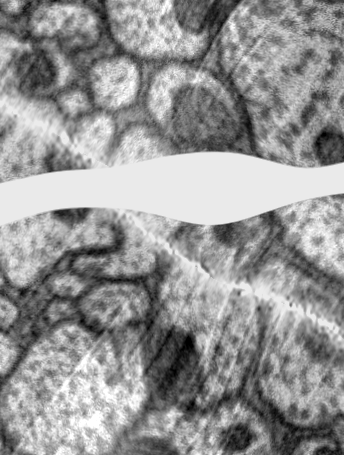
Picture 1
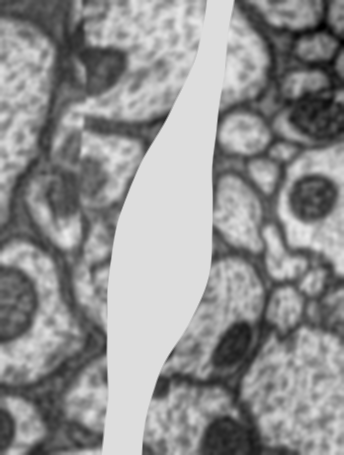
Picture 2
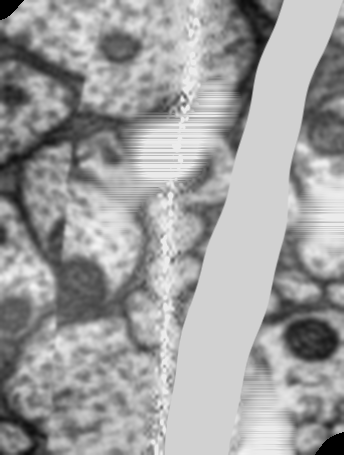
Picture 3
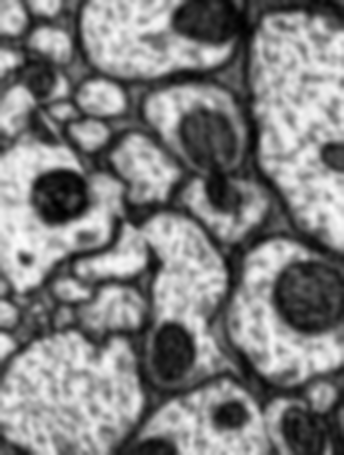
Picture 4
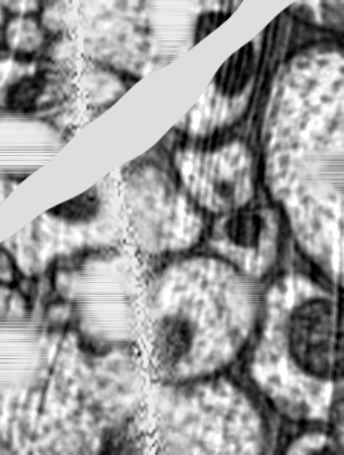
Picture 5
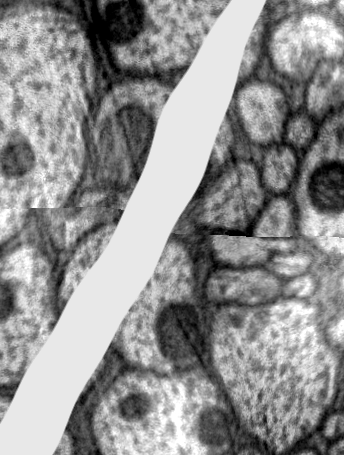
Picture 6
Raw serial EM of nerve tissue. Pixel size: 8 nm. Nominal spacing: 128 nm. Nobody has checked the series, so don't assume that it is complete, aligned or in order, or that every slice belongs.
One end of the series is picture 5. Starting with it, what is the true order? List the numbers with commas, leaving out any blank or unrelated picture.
5, 2, 4, 1, 6, 3

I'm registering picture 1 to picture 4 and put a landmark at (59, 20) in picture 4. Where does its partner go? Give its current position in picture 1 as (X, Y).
(73, 1)

